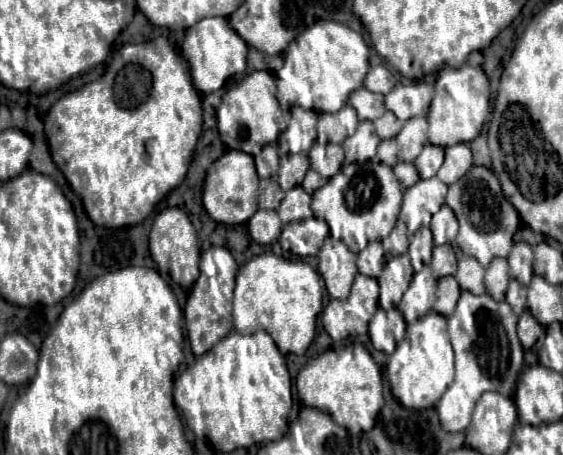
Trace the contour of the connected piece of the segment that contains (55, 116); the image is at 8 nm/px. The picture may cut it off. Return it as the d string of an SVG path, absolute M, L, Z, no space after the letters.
M159 36L159 38L146 41L145 44L125 44L119 52L113 54L113 62L109 64L109 70L105 72L103 78L89 82L89 84L85 84L85 88L79 88L71 94L63 96L61 100L57 100L45 118L45 134L47 134L53 162L65 174L65 178L69 180L69 184L77 192L77 196L83 200L83 206L85 206L89 218L97 226L103 226L103 228L123 228L123 226L141 224L153 212L155 204L167 192L171 192L173 188L177 188L183 182L187 168L189 168L189 162L191 162L191 156L193 156L197 145L197 138L201 134L201 122L203 122L201 120L201 94L195 90L195 86L191 82L189 68L185 64L185 60L179 56L179 52L167 42L167 38Z

